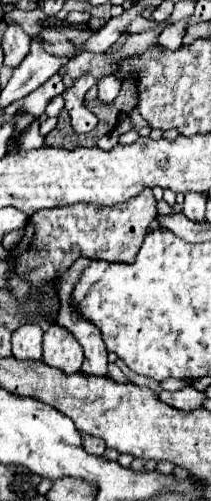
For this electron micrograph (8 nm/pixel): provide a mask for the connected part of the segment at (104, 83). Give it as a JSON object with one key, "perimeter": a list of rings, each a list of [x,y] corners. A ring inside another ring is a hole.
{"perimeter":[[[109,75],[109,77],[101,77],[97,81],[97,89],[99,89],[99,99],[103,103],[111,103],[117,95],[119,95],[119,89],[121,89],[121,83],[117,77]]]}

